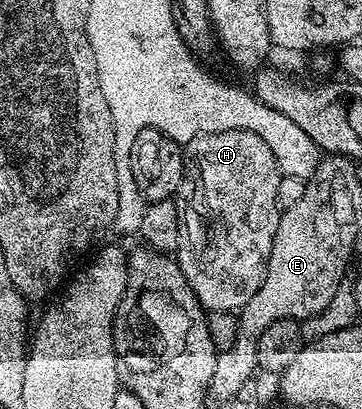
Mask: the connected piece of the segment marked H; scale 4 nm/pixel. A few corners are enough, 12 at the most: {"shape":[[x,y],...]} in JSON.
{"shape":[[259,135],[182,148],[177,262],[238,312],[275,244],[281,172]]}

